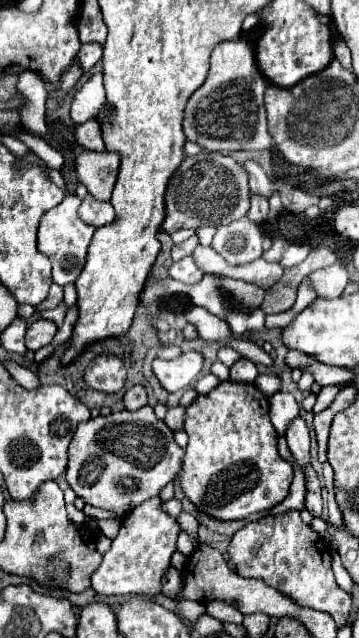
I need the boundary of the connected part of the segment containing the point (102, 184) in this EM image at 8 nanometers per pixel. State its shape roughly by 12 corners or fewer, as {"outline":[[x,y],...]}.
{"outline":[[81,152],[79,180],[97,200],[109,200],[117,152]]}

